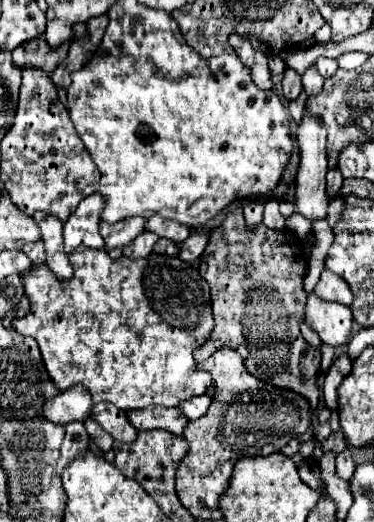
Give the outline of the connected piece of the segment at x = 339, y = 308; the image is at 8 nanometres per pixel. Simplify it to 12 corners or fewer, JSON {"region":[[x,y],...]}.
{"region":[[315,293],[305,303],[305,323],[337,349],[351,337],[347,305]]}

